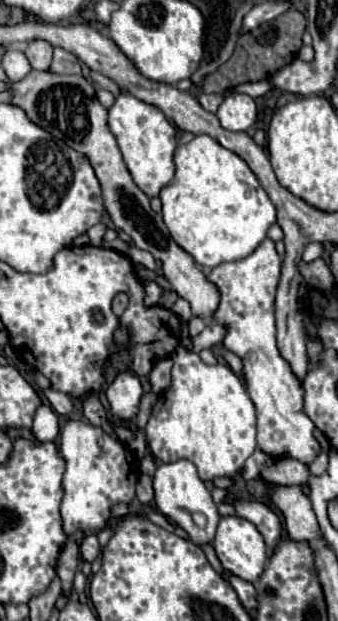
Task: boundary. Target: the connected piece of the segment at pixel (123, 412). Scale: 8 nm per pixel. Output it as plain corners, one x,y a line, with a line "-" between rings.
130,370
118,372
116,378
112,380
112,384
106,388
106,398
110,402
110,408
112,408
114,416
118,416
122,420
130,420
136,416
140,396
142,396
140,380

